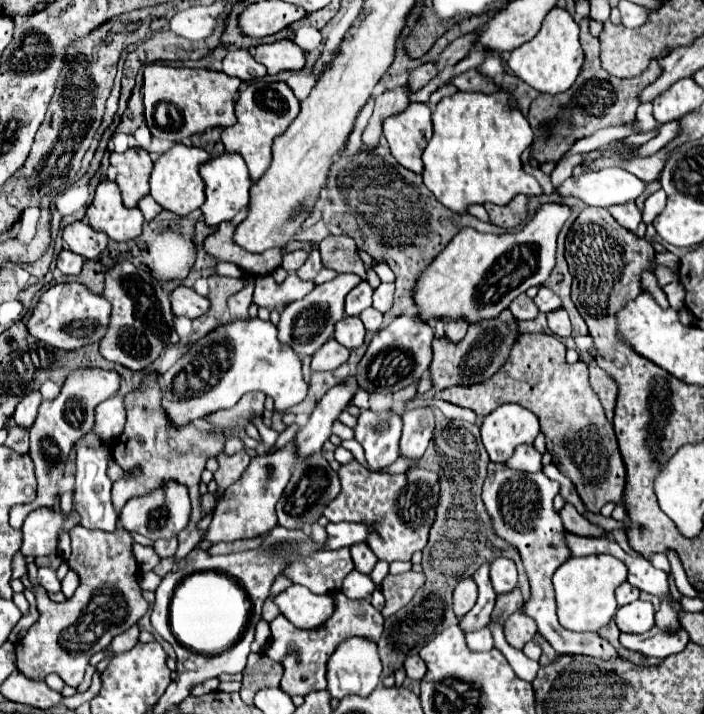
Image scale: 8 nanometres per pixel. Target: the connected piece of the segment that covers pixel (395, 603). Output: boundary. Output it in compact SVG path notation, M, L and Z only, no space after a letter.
M407 571L403 575L387 575L381 583L381 591L385 595L385 607L383 607L383 617L389 617L393 613L397 613L403 605L407 605L407 601L411 601L411 597L415 595L415 591L425 583L423 573L415 573L415 571Z

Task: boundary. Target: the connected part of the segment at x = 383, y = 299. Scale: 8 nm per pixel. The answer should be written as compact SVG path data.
M381 283L381 285L375 289L375 293L373 293L373 307L375 307L377 311L381 311L381 313L389 311L389 307L391 307L391 303L393 303L393 289L395 289L393 283Z

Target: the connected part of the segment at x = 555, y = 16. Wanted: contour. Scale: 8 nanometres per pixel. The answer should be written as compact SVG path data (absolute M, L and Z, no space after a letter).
M553 7L547 13L541 31L529 43L523 43L521 47L517 47L509 53L507 65L521 81L535 87L539 93L555 95L555 93L567 91L573 85L573 81L579 75L579 69L583 65L583 49L579 43L579 25L573 21L571 13L561 7Z

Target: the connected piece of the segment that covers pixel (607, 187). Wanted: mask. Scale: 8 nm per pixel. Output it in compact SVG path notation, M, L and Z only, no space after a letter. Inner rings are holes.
M601 169L585 173L577 181L567 179L561 187L561 195L575 195L588 206L609 207L615 203L627 203L637 199L645 189L645 181L625 169Z

